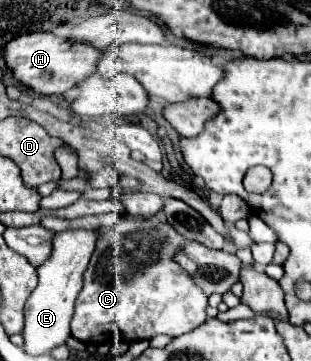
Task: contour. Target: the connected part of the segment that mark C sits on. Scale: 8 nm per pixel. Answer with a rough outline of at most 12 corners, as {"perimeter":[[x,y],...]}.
{"perimeter":[[165,220],[99,238],[71,336],[181,336],[207,296]]}

